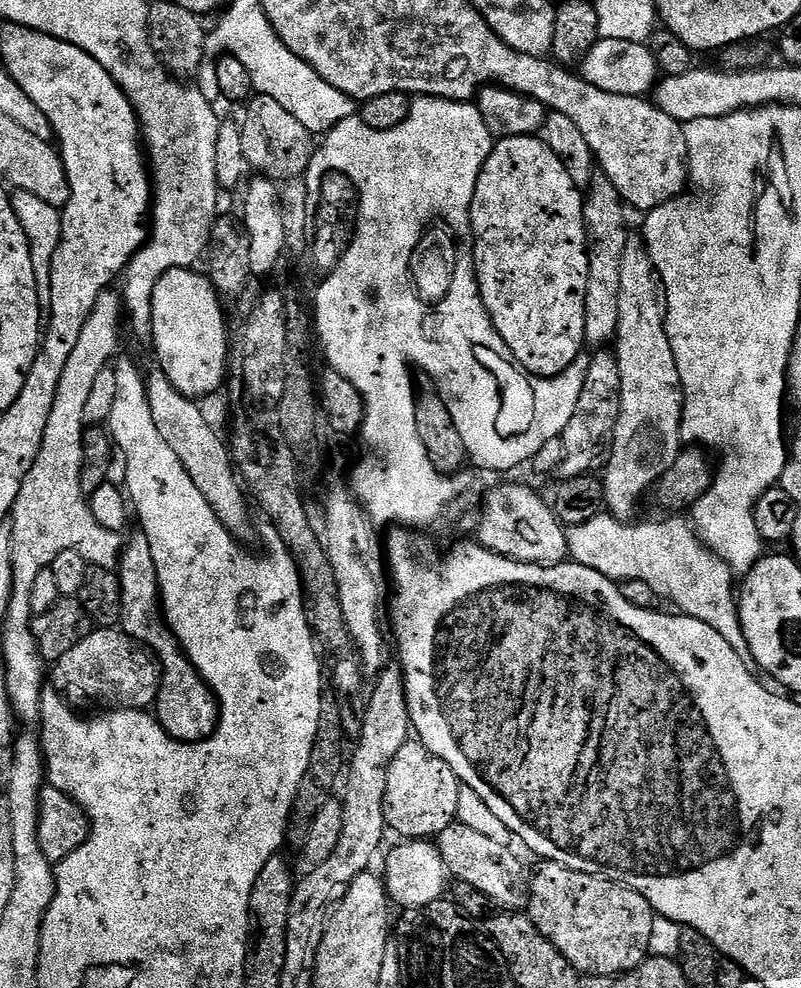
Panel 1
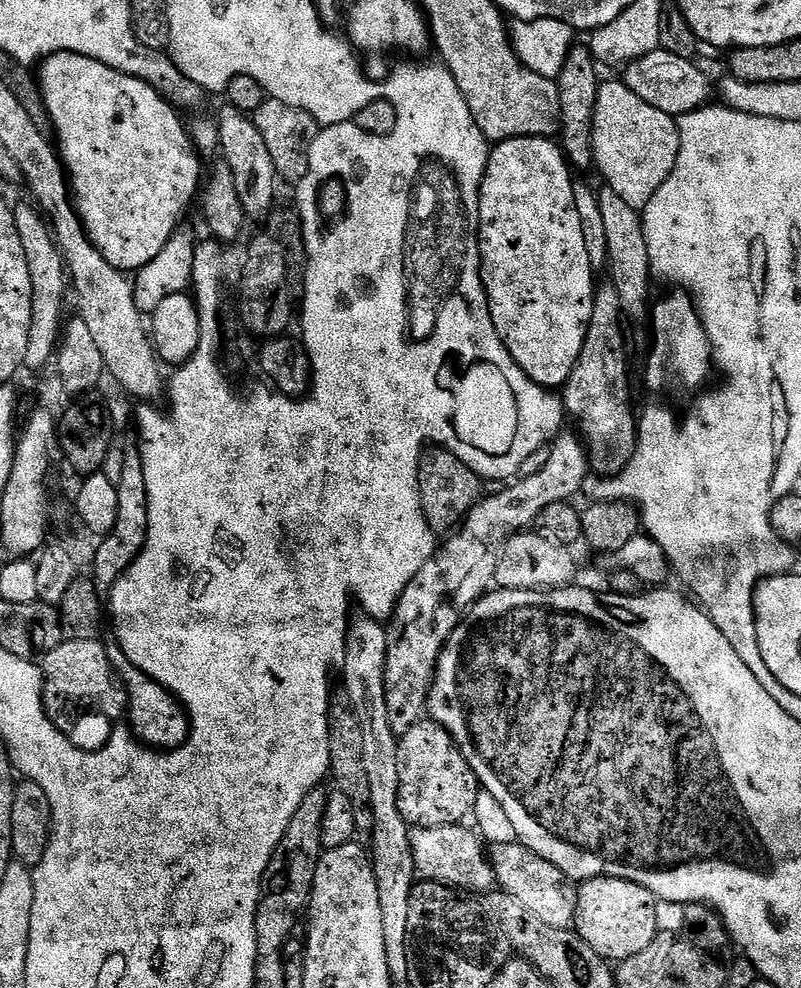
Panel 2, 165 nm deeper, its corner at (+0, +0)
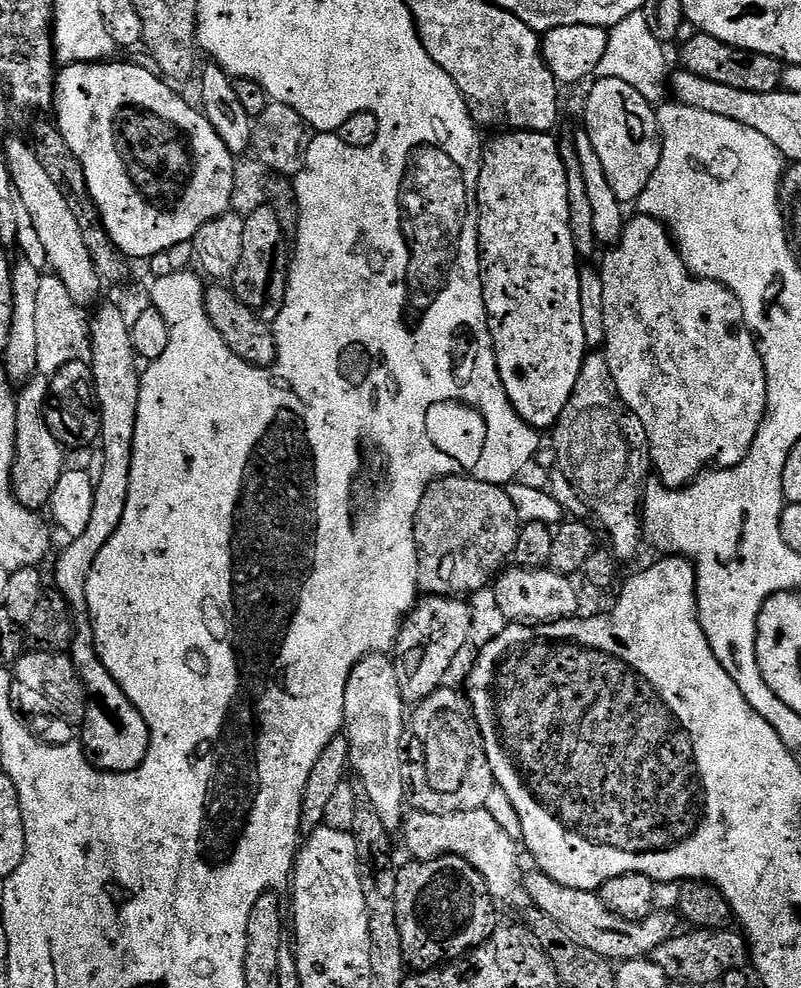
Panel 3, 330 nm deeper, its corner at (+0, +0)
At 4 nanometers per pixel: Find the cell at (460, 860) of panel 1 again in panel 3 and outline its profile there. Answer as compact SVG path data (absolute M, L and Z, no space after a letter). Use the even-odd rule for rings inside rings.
M532 870L522 880L522 888L530 899L531 907L542 910L542 914L550 914L578 946L586 946L586 950L594 950L602 958L613 962L643 960L651 957L658 946L677 935L677 917L672 912L653 911L644 920L627 920L618 918L614 910L606 910L606 902L596 892L574 890L570 886L562 886L562 882L554 882L544 872ZM676 919L676 920L675 920Z

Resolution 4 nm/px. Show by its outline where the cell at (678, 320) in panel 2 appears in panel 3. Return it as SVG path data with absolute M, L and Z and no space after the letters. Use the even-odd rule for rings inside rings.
M639 214L633 217L633 220L631 217L625 223L622 239L605 258L604 268L599 269L606 290L606 355L610 362L610 374L614 374L614 386L618 386L620 400L628 407L628 411L636 415L638 422L642 422L646 430L647 451L650 453L650 460L652 456L652 464L656 467L657 474L660 475L657 476L659 483L665 488L687 488L705 470L713 466L733 468L748 456L764 422L764 415L768 413L768 379L760 349L756 347L756 337L746 327L746 310L740 305L738 297L726 286L693 276L692 271L684 264L671 232L659 220Z

